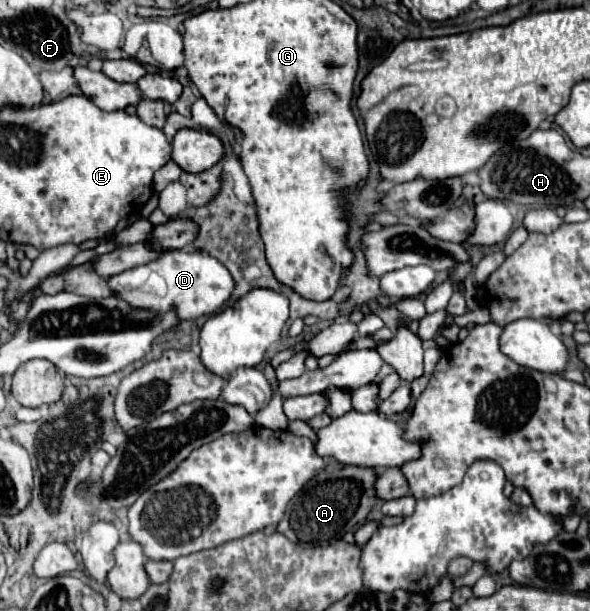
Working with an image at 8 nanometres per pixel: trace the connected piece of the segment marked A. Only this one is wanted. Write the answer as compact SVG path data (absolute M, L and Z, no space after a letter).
M332 457L326 459L324 471L312 477L304 489L292 499L286 517L278 523L278 531L290 541L302 545L330 545L344 537L344 533L354 531L356 525L362 525L380 499L376 497L374 483L378 479L378 469L344 465Z

